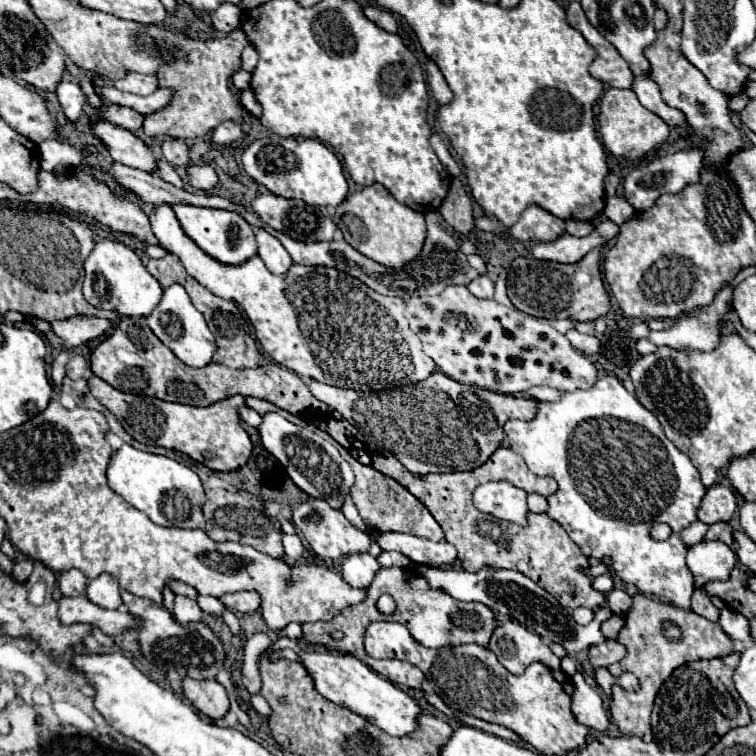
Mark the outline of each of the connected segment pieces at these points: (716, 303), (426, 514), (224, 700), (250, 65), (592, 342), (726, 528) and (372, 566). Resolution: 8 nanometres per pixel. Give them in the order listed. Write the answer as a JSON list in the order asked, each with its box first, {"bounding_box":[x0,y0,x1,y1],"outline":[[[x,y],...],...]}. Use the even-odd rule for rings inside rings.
[{"bounding_box":[648,285,732,349],"outline":[[[724,285],[714,297],[712,305],[698,309],[696,315],[688,315],[680,319],[676,325],[664,331],[650,331],[648,339],[654,345],[670,345],[676,349],[714,349],[718,345],[718,337],[722,333],[720,325],[724,323],[724,315],[732,301],[730,285]]]},{"bounding_box":[340,449,444,541],"outline":[[[346,449],[340,451],[342,457],[350,463],[356,481],[352,487],[352,499],[362,515],[362,519],[376,531],[398,531],[398,533],[410,533],[416,537],[424,537],[430,541],[444,541],[444,531],[438,525],[438,521],[432,517],[432,513],[406,489],[402,487],[398,481],[382,475],[380,471],[366,467],[362,463],[358,463]]]},{"bounding_box":[182,677,228,719],"outline":[[[186,677],[182,681],[184,695],[192,701],[192,705],[204,713],[210,719],[222,719],[228,713],[228,695],[224,685],[220,685],[216,679],[190,679]]]},{"bounding_box":[242,45,258,71],"outline":[[[248,45],[248,47],[242,51],[242,69],[252,71],[256,63],[258,63],[258,49],[256,49],[256,45]]]},{"bounding_box":[566,329,602,355],"outline":[[[570,329],[566,333],[566,337],[576,349],[580,349],[586,355],[594,355],[594,353],[598,353],[602,349],[602,341],[596,335],[584,335],[584,333],[576,331],[576,329]]]},{"bounding_box":[704,521,734,545],"outline":[[[718,521],[714,525],[710,525],[708,533],[704,539],[720,539],[726,545],[734,545],[734,537],[732,537],[732,525],[728,521]]]},{"bounding_box":[342,553,380,589],"outline":[[[354,553],[342,563],[342,579],[352,587],[368,589],[378,569],[380,565],[370,553]]]}]

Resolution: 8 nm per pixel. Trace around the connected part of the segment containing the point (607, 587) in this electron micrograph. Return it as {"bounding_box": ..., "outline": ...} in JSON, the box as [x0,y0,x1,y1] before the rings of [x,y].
{"bounding_box":[592,573,612,593],"outline":[[[604,573],[604,575],[600,575],[600,577],[596,577],[594,581],[592,581],[592,587],[596,589],[596,591],[600,591],[600,593],[608,593],[608,591],[612,591],[612,577],[608,575],[608,573]]]}

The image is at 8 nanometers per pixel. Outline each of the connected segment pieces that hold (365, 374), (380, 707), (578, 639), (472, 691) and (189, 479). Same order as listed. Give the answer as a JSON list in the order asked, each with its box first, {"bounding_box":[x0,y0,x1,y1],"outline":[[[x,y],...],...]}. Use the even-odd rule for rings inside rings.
[{"bounding_box":[148,203,436,391],"outline":[[[168,203],[156,205],[148,213],[148,219],[152,225],[152,233],[160,241],[160,245],[166,251],[178,255],[186,271],[200,285],[222,299],[236,301],[246,311],[262,349],[276,363],[292,369],[298,377],[310,377],[342,389],[382,391],[424,381],[436,369],[436,363],[424,353],[420,337],[408,327],[408,321],[404,317],[404,301],[400,297],[380,295],[374,289],[362,285],[362,281],[358,281],[356,277],[350,277],[348,273],[338,273],[338,269],[292,265],[286,275],[274,275],[266,269],[258,255],[240,265],[226,265],[210,257],[186,235],[172,205]]]},{"bounding_box":[278,637,422,737],"outline":[[[280,637],[278,645],[282,647],[290,647],[296,653],[300,653],[302,663],[306,665],[308,673],[314,677],[316,681],[316,689],[330,701],[346,705],[350,709],[354,709],[356,713],[360,713],[362,717],[366,717],[370,723],[378,725],[380,729],[384,729],[390,735],[402,737],[406,733],[414,731],[416,725],[416,717],[422,711],[416,701],[402,691],[400,687],[396,687],[394,683],[390,683],[386,677],[380,677],[378,673],[374,673],[372,669],[368,669],[360,659],[356,659],[354,655],[342,655],[342,653],[318,653],[318,651],[302,651],[298,647],[296,639],[288,639],[288,637]]]},{"bounding_box":[418,565,606,675],"outline":[[[484,565],[476,573],[468,573],[464,569],[440,571],[440,569],[432,569],[432,567],[420,567],[418,573],[422,573],[422,577],[426,577],[426,581],[430,581],[430,585],[434,585],[436,589],[446,589],[446,593],[450,593],[458,601],[484,603],[492,611],[516,619],[520,625],[524,625],[526,629],[538,633],[540,637],[562,643],[566,647],[566,651],[568,651],[568,655],[562,659],[562,671],[566,675],[576,673],[574,655],[578,651],[588,649],[590,645],[596,645],[600,641],[602,643],[606,641],[600,625],[596,625],[594,619],[590,621],[590,625],[578,625],[572,619],[572,613],[566,607],[562,607],[554,595],[550,595],[546,589],[542,589],[538,583],[528,579],[524,573],[518,573],[516,569],[494,569],[494,567]]]},{"bounding_box":[366,621,588,755],"outline":[[[376,621],[370,623],[366,629],[366,651],[368,655],[376,657],[376,659],[404,659],[414,663],[426,677],[428,685],[434,689],[434,693],[438,693],[446,705],[452,711],[464,713],[464,715],[472,715],[478,717],[482,721],[488,723],[496,723],[502,727],[508,727],[512,731],[516,731],[520,737],[524,737],[536,751],[540,751],[542,755],[564,755],[570,749],[580,749],[586,745],[586,737],[588,737],[588,727],[578,723],[570,711],[570,699],[572,699],[572,683],[568,681],[568,677],[560,683],[554,679],[552,669],[540,665],[540,663],[532,663],[522,675],[512,675],[510,671],[506,671],[500,661],[496,659],[496,655],[480,645],[456,645],[456,647],[438,647],[438,649],[430,649],[420,645],[408,631],[408,627],[404,623],[398,621]]]},{"bounding_box":[106,431,236,529],"outline":[[[109,431],[106,435],[106,441],[111,445],[113,443],[114,447],[120,447],[112,455],[110,469],[108,469],[108,485],[110,485],[110,489],[116,491],[132,507],[146,513],[150,517],[150,521],[156,523],[156,525],[200,529],[200,527],[204,527],[204,513],[202,513],[202,507],[206,503],[206,491],[204,491],[204,488],[223,488],[228,489],[228,491],[236,491],[236,488],[225,483],[218,476],[198,468],[194,463],[188,462],[171,450],[138,443],[140,445],[138,449],[142,450],[138,451],[138,449],[134,449],[136,448],[134,445],[131,445],[133,447],[122,445],[121,438]]]}]

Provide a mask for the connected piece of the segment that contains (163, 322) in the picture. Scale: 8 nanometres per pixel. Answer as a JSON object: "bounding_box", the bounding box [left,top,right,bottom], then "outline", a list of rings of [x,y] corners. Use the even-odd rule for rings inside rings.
{"bounding_box":[144,283,214,367],"outline":[[[172,283],[164,289],[164,295],[160,299],[160,303],[154,307],[154,311],[144,317],[146,325],[154,331],[154,335],[164,343],[168,345],[174,355],[184,361],[186,365],[190,367],[202,367],[202,365],[208,365],[212,355],[214,355],[214,335],[210,333],[208,325],[206,325],[206,319],[204,315],[192,305],[190,301],[190,295],[186,293],[186,289],[178,283]]]}

